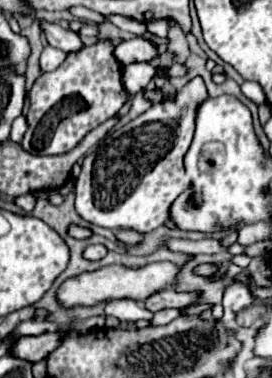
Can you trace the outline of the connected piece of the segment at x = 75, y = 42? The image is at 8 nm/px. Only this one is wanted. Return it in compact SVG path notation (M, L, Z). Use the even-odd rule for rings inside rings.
M39 21L39 27L47 39L47 43L51 47L57 47L65 53L71 53L71 51L79 51L83 47L81 39L77 33L69 31L69 29L63 29L61 25L57 23L49 23L49 21Z

